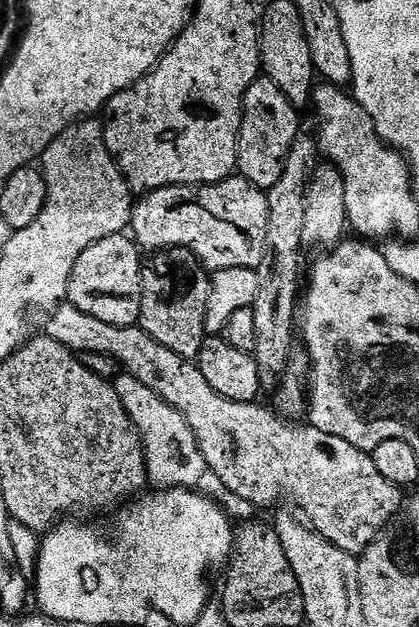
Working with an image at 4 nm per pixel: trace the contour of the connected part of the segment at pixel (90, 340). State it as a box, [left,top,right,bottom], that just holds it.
[43,302,402,554]

